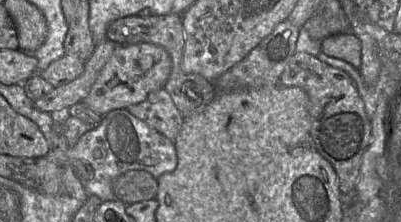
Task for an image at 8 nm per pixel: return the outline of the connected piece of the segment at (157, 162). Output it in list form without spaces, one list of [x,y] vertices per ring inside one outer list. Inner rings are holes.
[[[126,108],[112,110],[105,114],[97,127],[83,134],[74,146],[66,150],[65,157],[66,165],[70,166],[82,181],[87,195],[95,195],[102,202],[119,200],[113,190],[113,181],[119,175],[129,170],[144,170],[158,179],[164,173],[173,172],[178,163],[174,141],[135,117]],[[94,148],[102,148],[102,152],[98,151],[96,154],[96,163],[92,162]]]

